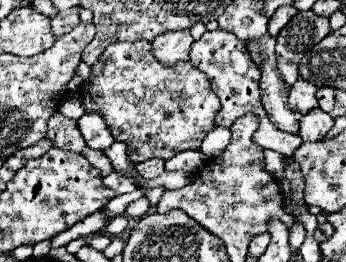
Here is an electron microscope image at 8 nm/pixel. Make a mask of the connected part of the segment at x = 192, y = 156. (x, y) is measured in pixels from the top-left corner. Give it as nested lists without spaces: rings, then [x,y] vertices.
[[[185,150],[185,152],[177,154],[177,156],[173,156],[171,160],[167,160],[165,168],[167,170],[183,170],[183,172],[195,176],[205,166],[205,162],[207,162],[207,156],[203,152],[199,152],[199,150]]]

